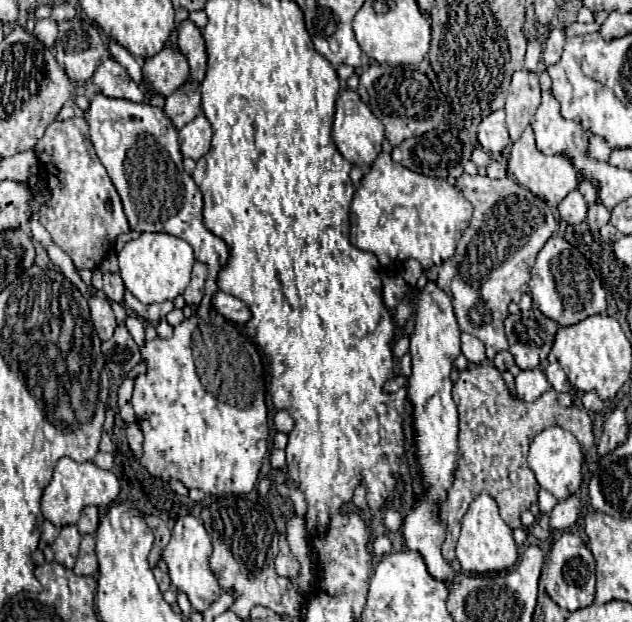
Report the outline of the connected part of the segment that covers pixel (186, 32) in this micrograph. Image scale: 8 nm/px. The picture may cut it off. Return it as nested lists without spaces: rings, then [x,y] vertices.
[[[184,20],[178,30],[178,48],[180,54],[186,56],[190,66],[188,82],[200,84],[206,74],[206,48],[204,48],[202,32],[190,20]]]

